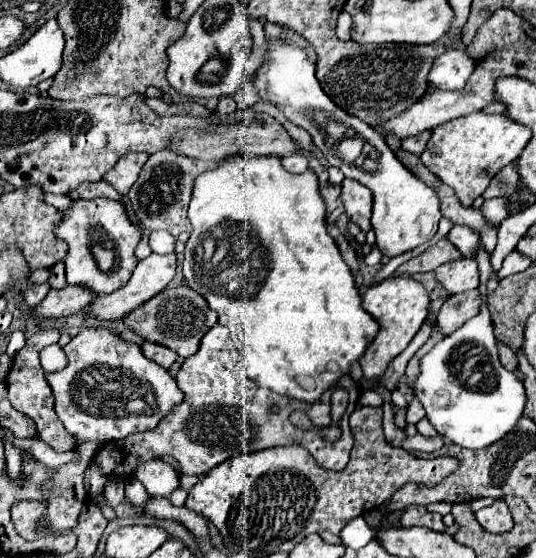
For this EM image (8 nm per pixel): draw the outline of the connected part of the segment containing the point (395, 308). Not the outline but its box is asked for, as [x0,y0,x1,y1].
[359,276,429,446]

